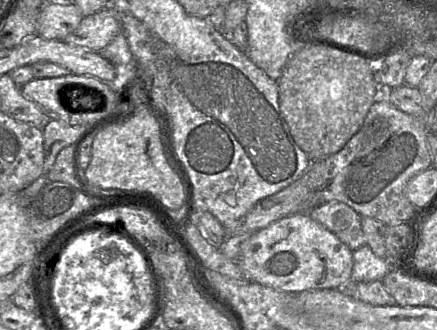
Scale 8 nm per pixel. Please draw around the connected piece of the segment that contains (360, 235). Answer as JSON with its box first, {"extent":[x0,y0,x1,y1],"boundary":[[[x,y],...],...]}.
{"extent":[309,202,366,251],"boundary":[[[343,202],[322,203],[310,209],[309,216],[335,234],[352,251],[366,244],[362,216]]]}

